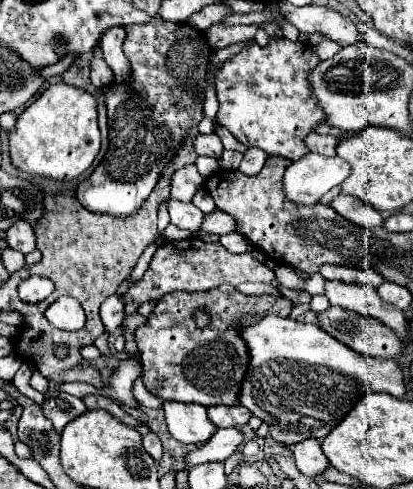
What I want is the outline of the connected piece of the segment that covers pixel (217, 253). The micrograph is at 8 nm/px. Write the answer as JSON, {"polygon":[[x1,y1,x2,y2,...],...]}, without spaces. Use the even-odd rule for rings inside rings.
{"polygon":[[188,238,180,242,166,242,162,248,156,250,144,278,134,288,128,290,126,304,132,300,144,304,152,298,160,298,176,290,188,290,188,292,210,290,224,282,238,286,240,282,274,282,274,280,276,280,274,272,266,264,252,258,252,254,248,252,232,254,220,242,202,242,200,238]]}

